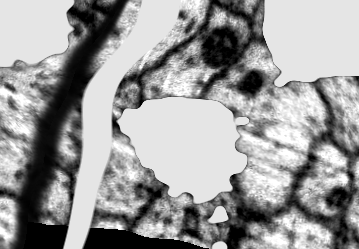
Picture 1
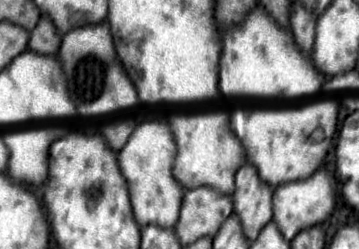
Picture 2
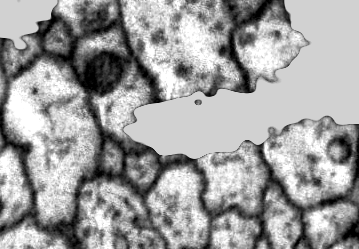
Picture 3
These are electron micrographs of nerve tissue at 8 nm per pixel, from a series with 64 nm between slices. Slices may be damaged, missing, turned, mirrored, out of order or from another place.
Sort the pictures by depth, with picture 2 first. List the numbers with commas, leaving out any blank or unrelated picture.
2, 3, 1

